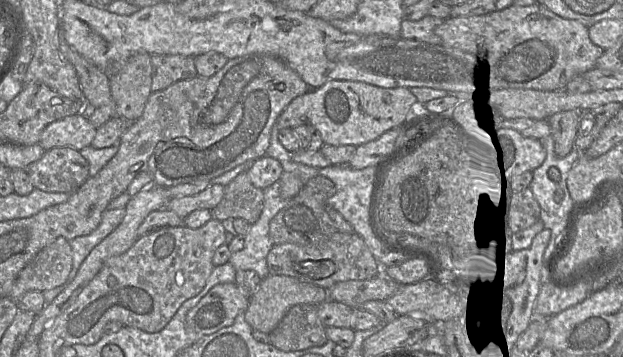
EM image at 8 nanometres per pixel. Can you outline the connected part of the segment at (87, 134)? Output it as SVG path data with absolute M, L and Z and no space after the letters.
M78 113L48 124L41 132L38 143L45 151L55 147L70 147L79 151L91 145L96 129L88 117Z

